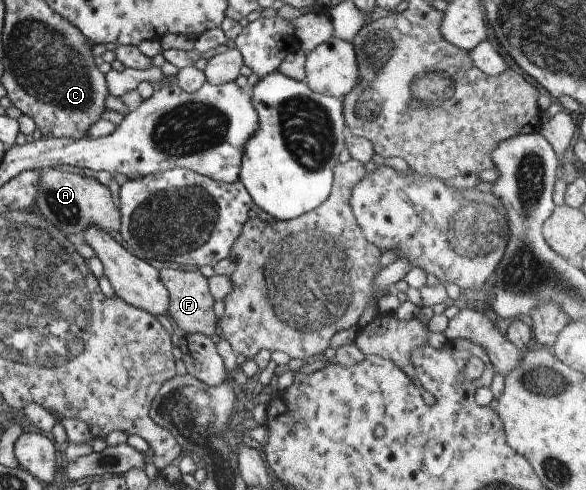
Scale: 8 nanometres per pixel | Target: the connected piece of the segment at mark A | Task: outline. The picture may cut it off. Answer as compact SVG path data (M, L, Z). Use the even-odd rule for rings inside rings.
M42 168L38 175L33 209L61 231L61 234L67 237L81 233L88 226L96 226L105 231L120 229L117 201L112 199L108 189L95 178L81 177L69 171L53 168Z

